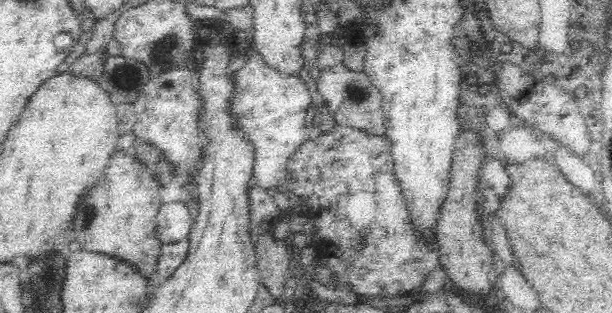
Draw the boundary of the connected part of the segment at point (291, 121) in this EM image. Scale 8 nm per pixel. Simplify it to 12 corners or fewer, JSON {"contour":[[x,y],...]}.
{"contour":[[258,52],[235,71],[232,114],[277,187],[308,140],[316,100]]}

